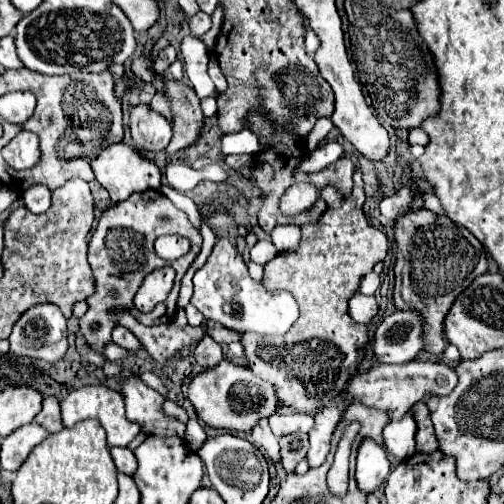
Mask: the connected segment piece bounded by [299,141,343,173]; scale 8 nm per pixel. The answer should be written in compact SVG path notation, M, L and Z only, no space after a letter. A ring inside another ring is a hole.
M331 141L327 145L315 149L315 153L305 155L305 159L299 165L299 171L305 171L305 173L321 171L321 169L329 167L331 163L335 163L341 155L343 155L343 147L337 141Z

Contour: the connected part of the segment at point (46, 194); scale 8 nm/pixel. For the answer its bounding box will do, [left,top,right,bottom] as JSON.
[21,185,51,213]

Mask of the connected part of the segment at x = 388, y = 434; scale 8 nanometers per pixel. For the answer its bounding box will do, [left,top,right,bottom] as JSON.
[383,409,417,461]

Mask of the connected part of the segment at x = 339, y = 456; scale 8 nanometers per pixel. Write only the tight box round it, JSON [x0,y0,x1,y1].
[327,421,361,497]

